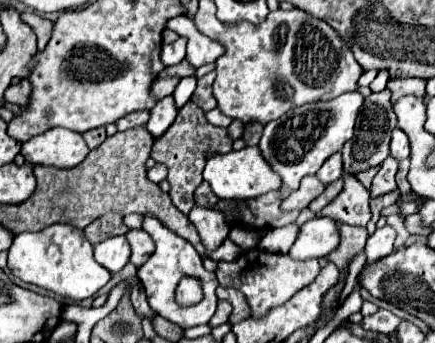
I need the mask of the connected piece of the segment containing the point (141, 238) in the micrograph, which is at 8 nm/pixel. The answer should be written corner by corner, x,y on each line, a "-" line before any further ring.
131,229
125,237
127,237
129,245
131,245
131,263
135,267
141,267
141,263
145,263
145,259
149,259
149,255
155,249
153,239
149,239
149,235
143,229
139,229
139,231

